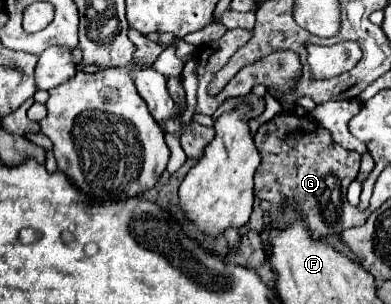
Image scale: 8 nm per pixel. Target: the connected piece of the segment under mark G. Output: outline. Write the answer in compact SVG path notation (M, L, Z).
M281 111L271 121L263 123L259 127L259 131L255 135L255 143L257 143L259 153L263 157L261 167L255 173L255 195L259 199L267 199L271 203L295 199L297 209L305 213L305 221L307 221L309 231L313 231L313 237L317 237L317 239L337 235L349 227L365 223L365 217L369 215L369 211L359 211L357 207L349 205L349 201L345 197L349 183L357 177L361 155L337 145L333 141L331 133L323 125L319 125L311 115L297 115L297 113Z

